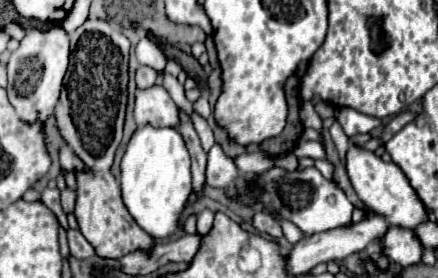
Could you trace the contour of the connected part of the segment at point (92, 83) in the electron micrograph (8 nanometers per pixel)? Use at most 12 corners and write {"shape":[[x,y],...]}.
{"shape":[[106,20],[70,36],[56,126],[88,164],[76,222],[96,256],[150,250],[112,174],[130,40]]}

